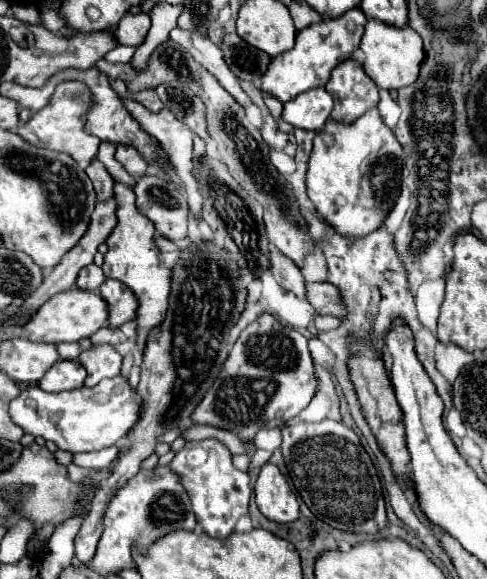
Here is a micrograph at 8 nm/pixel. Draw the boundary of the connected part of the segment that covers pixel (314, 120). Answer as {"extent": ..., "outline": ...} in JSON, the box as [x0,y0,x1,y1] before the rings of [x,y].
{"extent":[283,88,333,130],"outline":[[[311,88],[283,106],[283,120],[295,128],[319,130],[329,120],[333,98],[325,88]]]}

